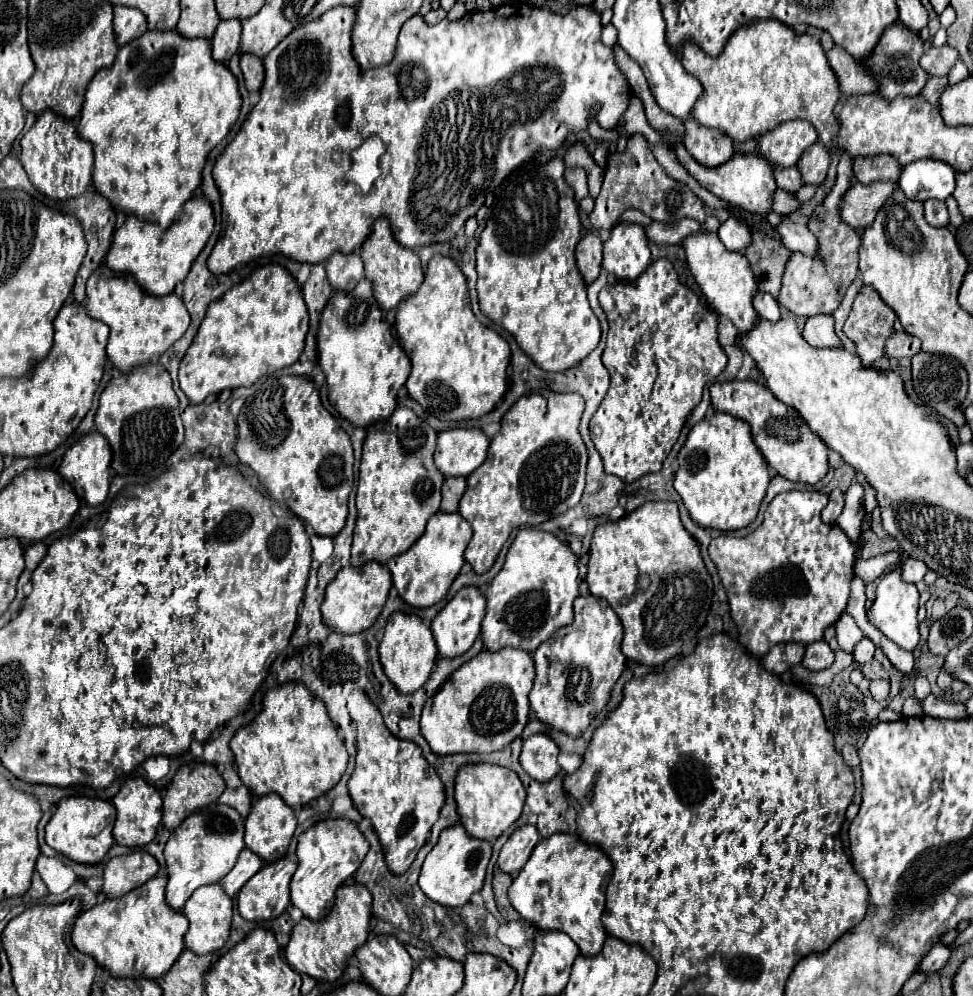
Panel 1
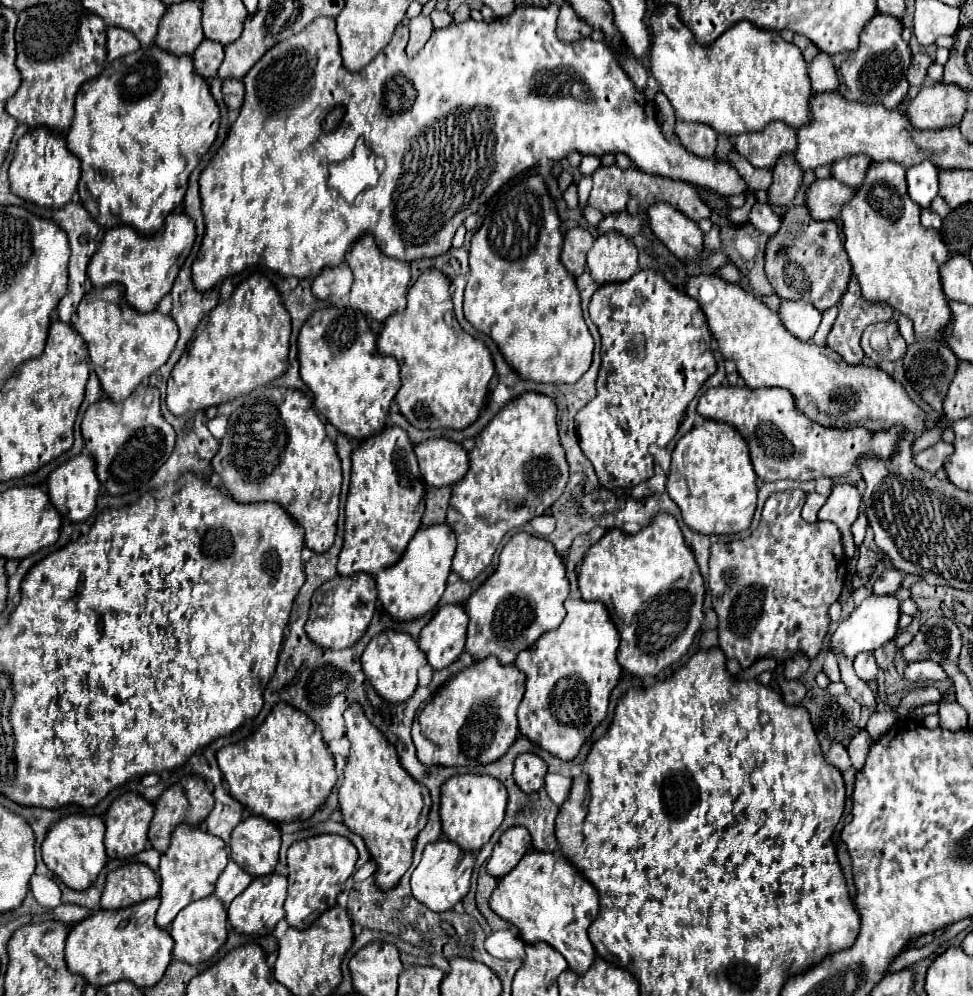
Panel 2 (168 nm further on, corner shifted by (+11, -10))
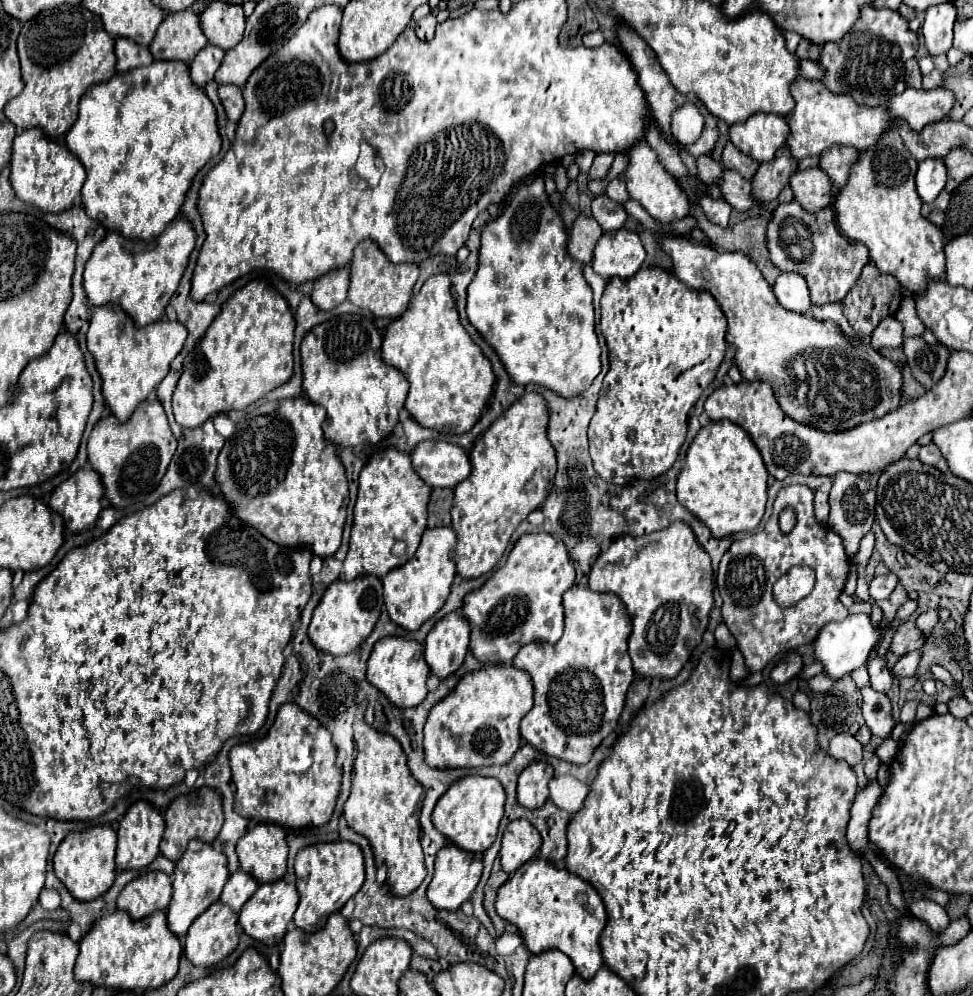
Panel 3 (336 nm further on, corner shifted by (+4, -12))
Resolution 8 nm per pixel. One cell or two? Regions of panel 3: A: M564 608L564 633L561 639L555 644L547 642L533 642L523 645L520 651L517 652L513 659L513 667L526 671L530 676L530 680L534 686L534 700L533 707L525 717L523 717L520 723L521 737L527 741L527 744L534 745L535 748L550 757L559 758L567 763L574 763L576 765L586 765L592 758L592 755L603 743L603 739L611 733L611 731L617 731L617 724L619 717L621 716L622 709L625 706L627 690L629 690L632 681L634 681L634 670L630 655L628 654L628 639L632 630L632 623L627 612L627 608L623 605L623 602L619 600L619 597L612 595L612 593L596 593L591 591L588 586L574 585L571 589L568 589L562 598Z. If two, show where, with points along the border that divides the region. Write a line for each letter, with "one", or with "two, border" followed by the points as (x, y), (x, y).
A: one

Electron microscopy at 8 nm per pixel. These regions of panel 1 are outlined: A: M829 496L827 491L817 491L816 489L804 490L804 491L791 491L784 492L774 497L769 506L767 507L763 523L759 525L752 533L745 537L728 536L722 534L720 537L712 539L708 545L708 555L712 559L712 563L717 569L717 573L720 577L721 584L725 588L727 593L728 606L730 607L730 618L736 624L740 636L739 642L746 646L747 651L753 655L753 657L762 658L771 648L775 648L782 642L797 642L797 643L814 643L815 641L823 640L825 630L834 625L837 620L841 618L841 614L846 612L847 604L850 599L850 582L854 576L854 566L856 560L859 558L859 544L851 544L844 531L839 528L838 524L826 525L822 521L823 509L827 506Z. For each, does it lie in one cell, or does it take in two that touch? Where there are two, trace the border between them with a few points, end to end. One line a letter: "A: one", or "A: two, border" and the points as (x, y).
A: one

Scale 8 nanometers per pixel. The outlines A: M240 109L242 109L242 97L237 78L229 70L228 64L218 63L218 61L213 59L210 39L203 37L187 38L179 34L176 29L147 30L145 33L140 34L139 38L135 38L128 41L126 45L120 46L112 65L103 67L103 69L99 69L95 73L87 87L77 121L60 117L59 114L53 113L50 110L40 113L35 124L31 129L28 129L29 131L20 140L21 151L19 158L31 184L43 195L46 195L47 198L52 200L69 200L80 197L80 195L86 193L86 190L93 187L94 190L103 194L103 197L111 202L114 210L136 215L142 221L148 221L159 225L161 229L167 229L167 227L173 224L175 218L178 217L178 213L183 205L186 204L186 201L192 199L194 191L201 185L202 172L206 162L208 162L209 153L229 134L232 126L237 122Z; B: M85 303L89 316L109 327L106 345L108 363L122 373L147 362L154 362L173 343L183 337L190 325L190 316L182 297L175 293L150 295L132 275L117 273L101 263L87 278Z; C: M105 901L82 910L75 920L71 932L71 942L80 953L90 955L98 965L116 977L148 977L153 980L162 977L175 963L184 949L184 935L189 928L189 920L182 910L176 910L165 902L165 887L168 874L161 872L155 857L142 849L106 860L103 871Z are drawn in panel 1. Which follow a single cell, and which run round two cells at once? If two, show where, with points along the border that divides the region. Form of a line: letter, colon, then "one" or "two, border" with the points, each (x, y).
A: two, border (77, 121), (77, 132), (91, 145), (91, 152), (93, 154), (91, 186)
B: one
C: two, border (161, 872), (119, 896), (107, 897)

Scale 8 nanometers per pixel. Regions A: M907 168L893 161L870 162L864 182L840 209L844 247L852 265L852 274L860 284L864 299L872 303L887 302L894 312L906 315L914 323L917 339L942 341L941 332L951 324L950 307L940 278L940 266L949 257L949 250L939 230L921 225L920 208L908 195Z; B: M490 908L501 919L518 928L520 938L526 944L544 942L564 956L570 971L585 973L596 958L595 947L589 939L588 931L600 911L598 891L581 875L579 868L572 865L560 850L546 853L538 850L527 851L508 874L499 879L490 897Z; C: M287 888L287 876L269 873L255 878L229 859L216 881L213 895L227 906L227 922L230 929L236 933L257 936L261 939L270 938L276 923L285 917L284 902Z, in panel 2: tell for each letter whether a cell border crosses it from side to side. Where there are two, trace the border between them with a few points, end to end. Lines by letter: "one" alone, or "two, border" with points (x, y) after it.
A: one
B: one
C: two, border (254, 877), (250, 884), (227, 906)

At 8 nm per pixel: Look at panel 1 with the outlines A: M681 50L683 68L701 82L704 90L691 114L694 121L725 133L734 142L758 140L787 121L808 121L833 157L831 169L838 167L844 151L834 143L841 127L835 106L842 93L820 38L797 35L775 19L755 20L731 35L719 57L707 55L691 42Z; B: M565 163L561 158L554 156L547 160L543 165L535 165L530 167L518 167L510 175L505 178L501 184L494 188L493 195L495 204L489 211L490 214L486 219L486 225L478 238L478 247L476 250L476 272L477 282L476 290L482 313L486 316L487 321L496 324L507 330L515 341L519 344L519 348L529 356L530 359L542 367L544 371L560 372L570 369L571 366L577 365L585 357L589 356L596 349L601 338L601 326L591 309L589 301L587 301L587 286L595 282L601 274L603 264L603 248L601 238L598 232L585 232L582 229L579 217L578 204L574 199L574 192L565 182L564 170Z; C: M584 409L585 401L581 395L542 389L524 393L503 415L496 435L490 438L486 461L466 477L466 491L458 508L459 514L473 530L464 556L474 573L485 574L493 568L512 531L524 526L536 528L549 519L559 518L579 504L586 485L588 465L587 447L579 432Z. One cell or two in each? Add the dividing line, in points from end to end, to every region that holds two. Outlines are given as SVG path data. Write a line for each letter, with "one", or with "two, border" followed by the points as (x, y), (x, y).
A: one
B: two, border (583, 232), (574, 249), (574, 258), (580, 275), (587, 285)
C: one

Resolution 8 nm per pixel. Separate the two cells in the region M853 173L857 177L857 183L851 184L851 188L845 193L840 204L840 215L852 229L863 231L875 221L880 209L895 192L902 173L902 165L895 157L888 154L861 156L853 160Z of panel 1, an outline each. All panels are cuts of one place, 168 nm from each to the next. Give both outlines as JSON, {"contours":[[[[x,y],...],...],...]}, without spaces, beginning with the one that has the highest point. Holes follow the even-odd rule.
{"contours":[[[[880,154],[854,158],[853,173],[857,182],[871,185],[876,181],[895,182],[898,184],[902,165],[892,155]]],[[[876,181],[871,185],[851,184],[840,204],[840,215],[852,229],[869,227],[897,187],[895,182]]]]}

